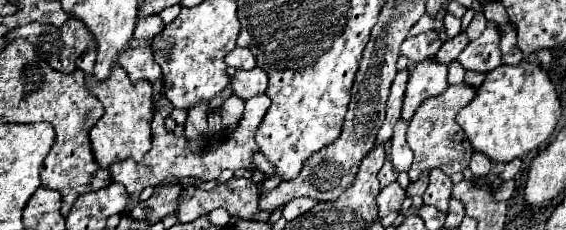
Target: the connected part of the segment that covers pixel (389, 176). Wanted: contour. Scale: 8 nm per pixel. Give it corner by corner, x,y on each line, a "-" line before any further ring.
387,160
387,162
383,164
383,168
379,170
377,178
379,178
381,188
385,188
385,186
389,186
391,182
395,182
395,180
397,180
397,174
393,172
393,166
391,166
391,162
389,162
389,160

